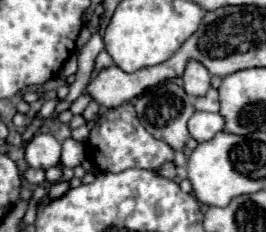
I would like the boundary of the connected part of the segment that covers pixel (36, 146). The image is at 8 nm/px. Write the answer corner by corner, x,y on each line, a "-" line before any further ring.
50,134
34,136
26,146
26,162
32,168
48,170
60,162
60,142

